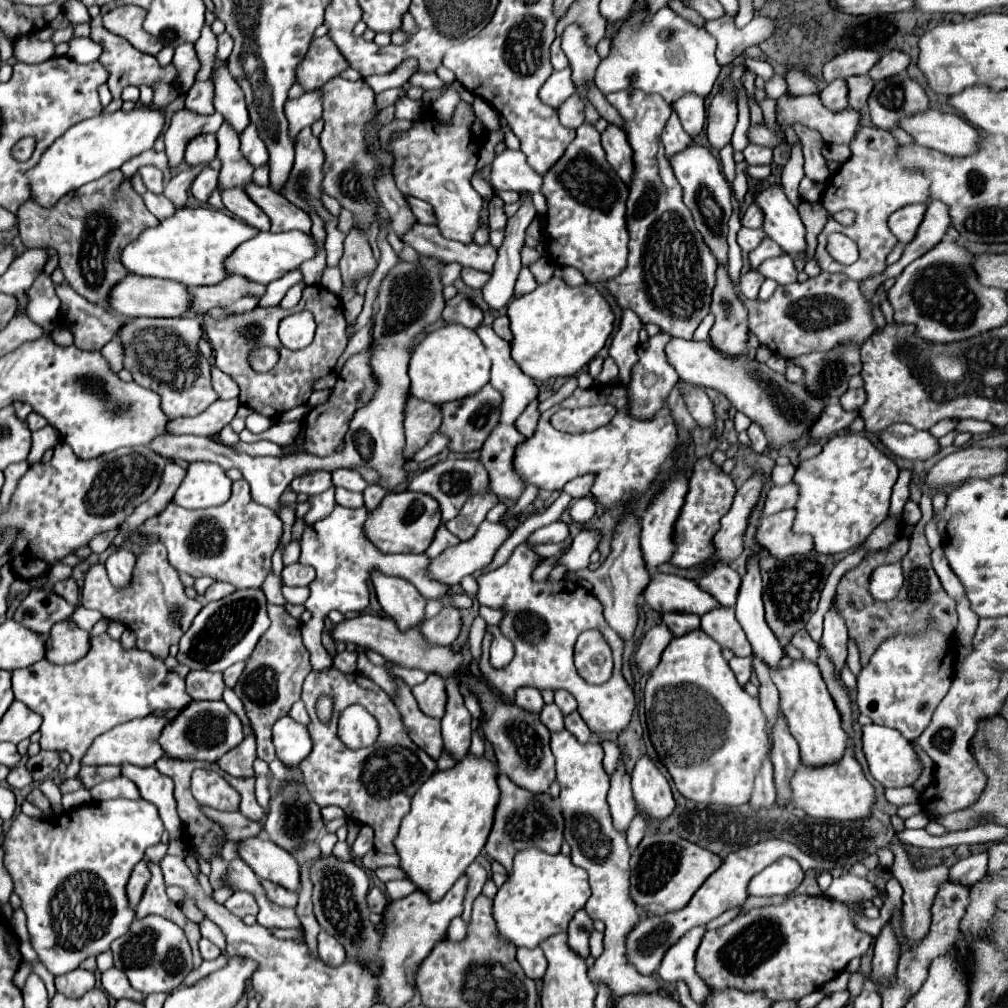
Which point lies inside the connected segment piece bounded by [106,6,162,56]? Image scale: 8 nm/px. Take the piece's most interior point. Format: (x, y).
(126, 21)

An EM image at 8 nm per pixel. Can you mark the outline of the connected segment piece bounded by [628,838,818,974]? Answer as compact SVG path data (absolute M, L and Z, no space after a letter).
M768 838L768 840L762 840L754 846L740 848L738 852L728 854L722 860L720 868L706 878L706 882L698 888L698 892L686 904L686 908L682 908L678 912L670 912L666 916L650 916L650 918L640 920L640 924L636 924L634 932L630 932L630 936L628 936L628 960L638 968L638 972L654 974L660 966L664 952L672 944L676 944L682 934L686 934L694 926L708 924L712 918L720 916L728 908L742 906L748 898L748 882L752 880L752 876L756 876L760 870L764 870L768 864L772 864L780 856L790 856L790 858L798 860L804 870L818 866L818 862L814 858L806 856L798 846L794 846L792 842L786 842L786 840L778 840L778 838Z

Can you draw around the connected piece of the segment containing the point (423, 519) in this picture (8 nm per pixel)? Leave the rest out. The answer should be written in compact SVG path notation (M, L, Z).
M408 490L388 492L384 500L374 508L374 512L368 512L364 534L384 554L422 554L430 546L430 540L434 538L434 528L438 528L438 524L438 502L434 498Z

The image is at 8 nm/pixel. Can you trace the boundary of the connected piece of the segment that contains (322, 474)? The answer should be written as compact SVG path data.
M316 470L316 472L310 472L310 474L304 474L304 476L296 476L290 484L290 488L298 494L318 494L318 492L324 492L326 488L332 486L332 474L326 470Z

